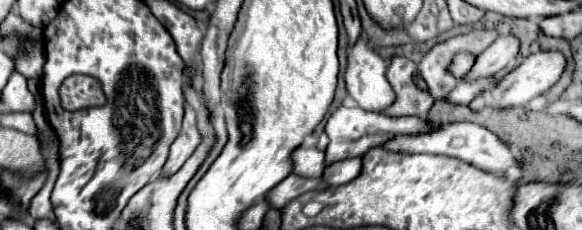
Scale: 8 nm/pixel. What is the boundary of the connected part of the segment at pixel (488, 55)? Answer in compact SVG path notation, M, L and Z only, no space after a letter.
M500 35L486 51L482 51L476 57L476 63L474 63L474 67L472 67L472 71L466 79L474 81L474 79L480 79L480 77L498 75L502 69L506 69L508 65L514 63L518 51L520 51L518 37Z

